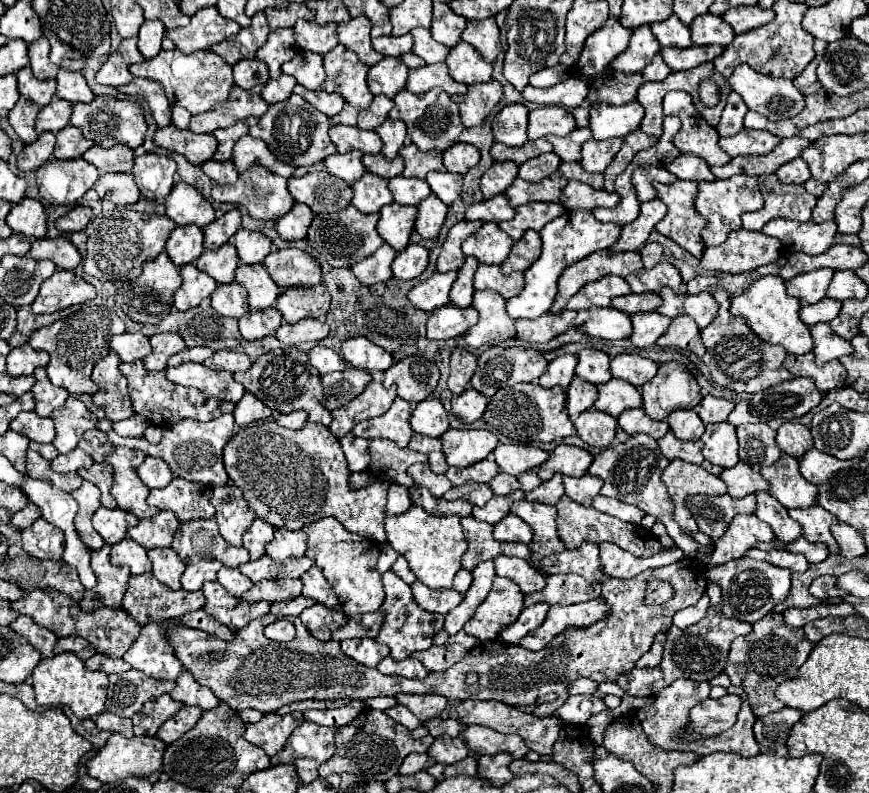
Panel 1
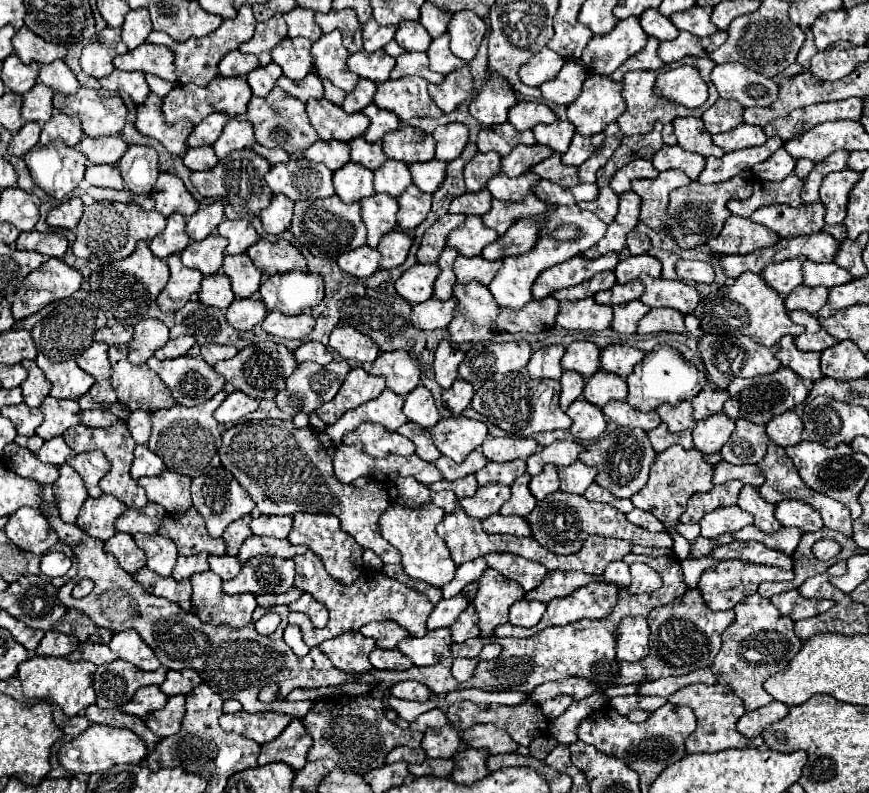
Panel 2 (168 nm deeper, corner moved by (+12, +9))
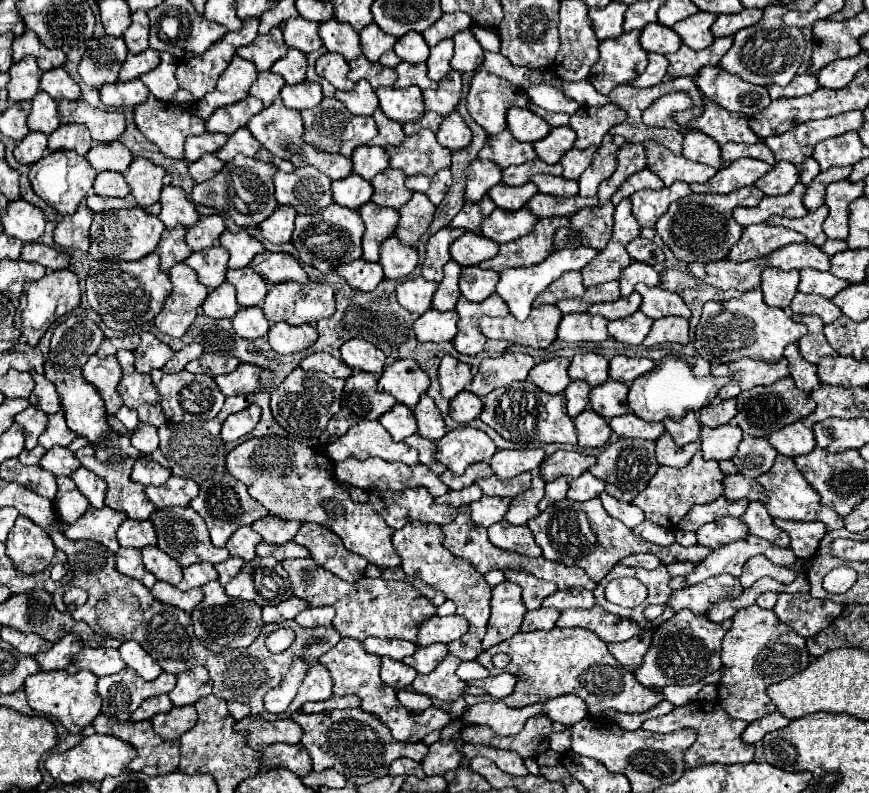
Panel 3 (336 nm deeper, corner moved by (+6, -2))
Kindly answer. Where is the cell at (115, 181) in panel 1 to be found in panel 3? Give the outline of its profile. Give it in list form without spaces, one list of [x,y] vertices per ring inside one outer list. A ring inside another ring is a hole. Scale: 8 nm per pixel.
[[[101,172],[95,178],[93,184],[93,192],[99,196],[117,196],[117,198],[125,198],[129,194],[129,186],[125,182],[125,178],[119,172]]]

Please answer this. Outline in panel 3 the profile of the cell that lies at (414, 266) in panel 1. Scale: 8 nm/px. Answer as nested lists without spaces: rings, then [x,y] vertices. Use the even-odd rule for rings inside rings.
[[[389,236],[383,240],[379,250],[379,262],[383,266],[385,278],[405,278],[409,276],[417,266],[417,250],[411,246],[403,246],[397,242],[395,236]]]

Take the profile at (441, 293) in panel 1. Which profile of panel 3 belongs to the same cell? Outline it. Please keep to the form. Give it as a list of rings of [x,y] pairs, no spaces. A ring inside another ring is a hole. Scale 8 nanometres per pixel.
[[[419,276],[419,278],[401,282],[395,288],[395,294],[403,308],[407,308],[411,314],[421,316],[431,308],[431,298],[433,298],[435,290],[437,290],[435,282],[429,282],[423,276]]]

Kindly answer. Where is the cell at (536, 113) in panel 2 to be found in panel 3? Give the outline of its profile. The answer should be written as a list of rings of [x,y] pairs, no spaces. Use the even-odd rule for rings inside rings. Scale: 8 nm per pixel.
[[[509,108],[507,116],[507,130],[515,136],[519,142],[537,142],[549,134],[549,124],[533,114],[529,108]]]

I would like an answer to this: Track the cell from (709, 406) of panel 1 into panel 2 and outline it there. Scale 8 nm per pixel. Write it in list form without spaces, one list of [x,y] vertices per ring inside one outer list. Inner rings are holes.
[[[711,387],[699,391],[699,393],[691,399],[695,421],[705,419],[705,417],[715,415],[715,413],[721,413],[725,401],[727,401],[727,391],[719,391],[719,389],[711,389]]]

